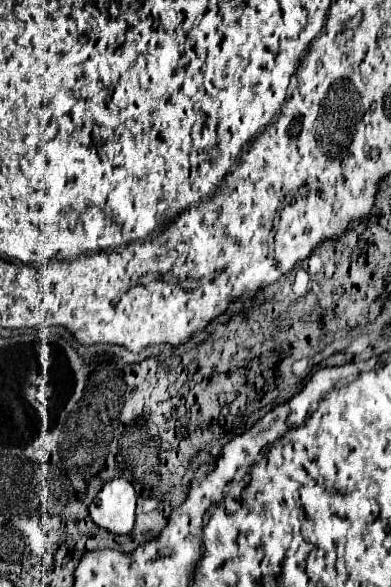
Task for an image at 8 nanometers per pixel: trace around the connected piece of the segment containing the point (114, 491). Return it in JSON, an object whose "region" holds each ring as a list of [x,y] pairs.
{"region":[[[115,478],[107,482],[89,506],[91,520],[117,536],[125,536],[135,526],[135,490],[133,486],[123,480]]]}

